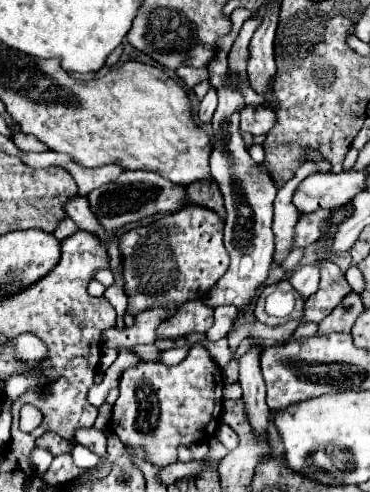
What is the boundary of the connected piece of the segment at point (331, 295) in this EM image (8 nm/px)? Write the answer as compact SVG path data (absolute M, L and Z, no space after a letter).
M323 235L317 243L317 255L319 255L317 267L321 273L321 281L317 293L311 295L311 299L307 299L305 303L305 317L303 317L305 321L321 321L351 291L343 271L327 257L327 251L329 251L329 241L327 235Z

